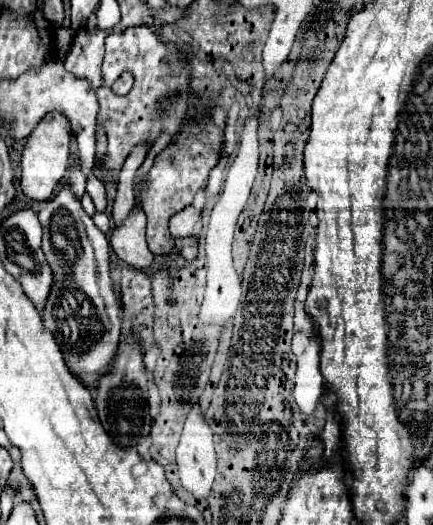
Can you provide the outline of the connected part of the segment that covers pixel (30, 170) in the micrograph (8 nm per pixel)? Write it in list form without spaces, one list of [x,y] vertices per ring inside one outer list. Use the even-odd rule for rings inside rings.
[[[48,112],[32,130],[32,134],[26,138],[24,150],[22,150],[22,176],[20,176],[20,186],[24,196],[30,200],[46,202],[50,196],[58,190],[60,182],[64,182],[68,160],[70,160],[70,141],[72,130],[70,120],[62,112]]]

